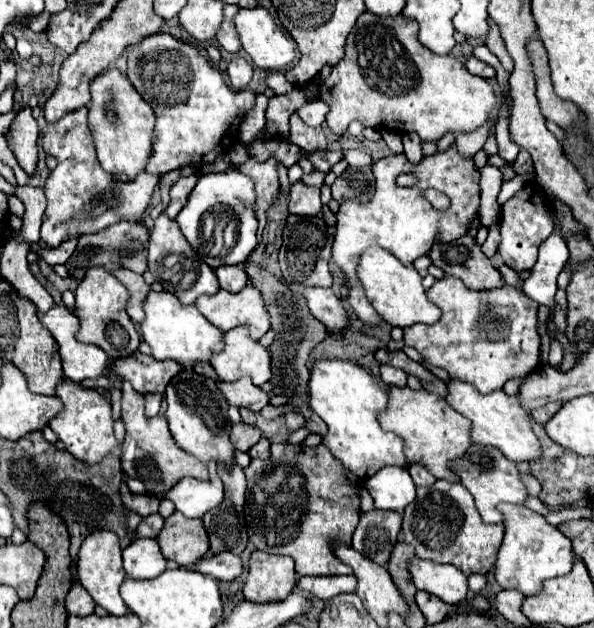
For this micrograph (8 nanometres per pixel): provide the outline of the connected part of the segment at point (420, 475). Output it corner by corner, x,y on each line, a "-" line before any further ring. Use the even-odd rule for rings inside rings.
408,465
408,471
414,479
414,485
432,485
432,483
436,483
436,479
422,465

